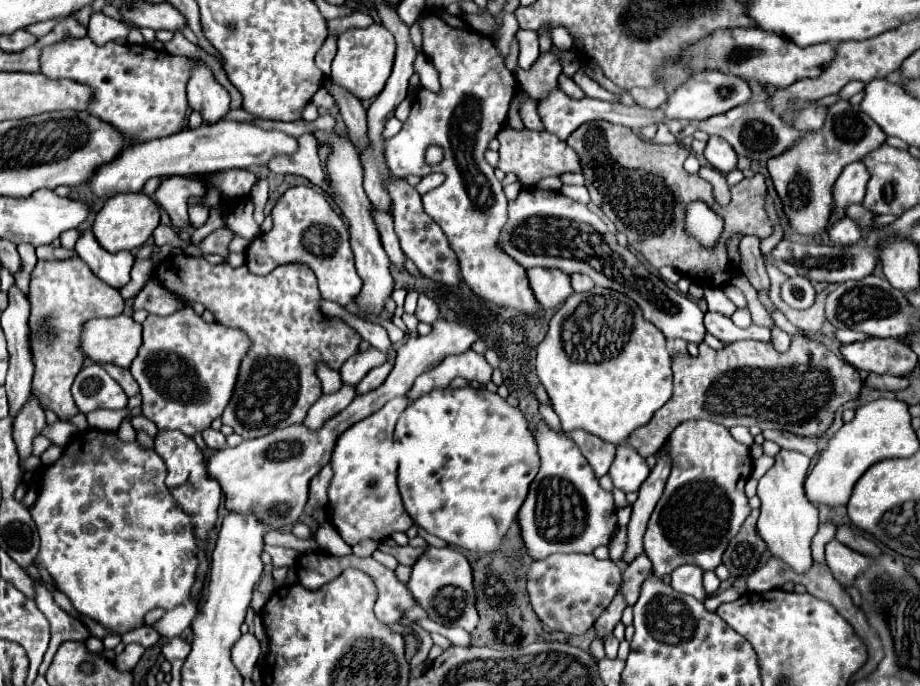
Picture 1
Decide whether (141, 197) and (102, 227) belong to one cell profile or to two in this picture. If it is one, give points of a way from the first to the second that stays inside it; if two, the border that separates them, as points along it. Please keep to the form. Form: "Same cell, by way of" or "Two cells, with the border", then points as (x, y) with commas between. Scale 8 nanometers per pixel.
Same cell, by way of (127, 216), (103, 217)

